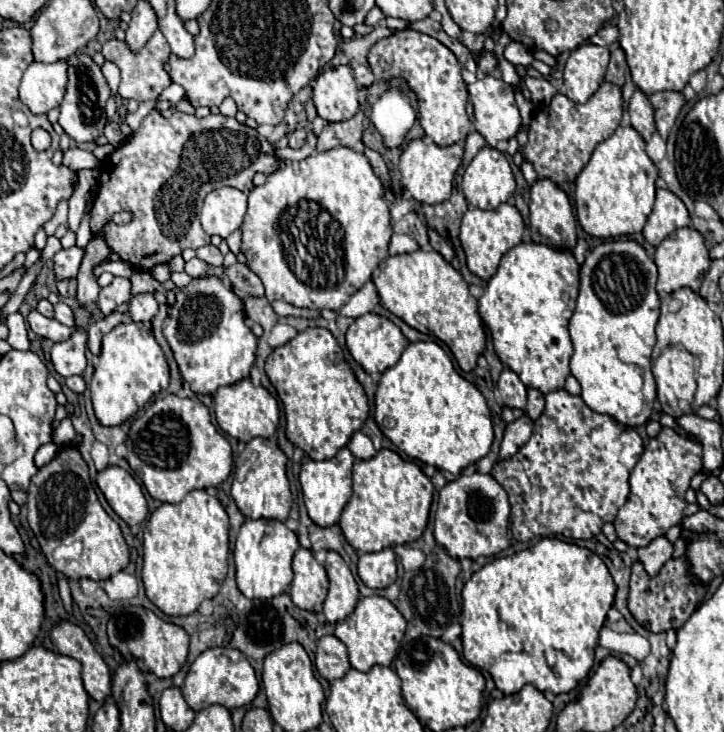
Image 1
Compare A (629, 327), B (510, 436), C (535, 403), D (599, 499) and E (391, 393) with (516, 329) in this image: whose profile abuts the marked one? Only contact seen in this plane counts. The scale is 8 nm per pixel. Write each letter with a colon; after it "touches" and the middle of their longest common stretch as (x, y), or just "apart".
A: touches (570, 319)
B: apart
C: touches (538, 389)
D: touches (554, 390)
E: apart

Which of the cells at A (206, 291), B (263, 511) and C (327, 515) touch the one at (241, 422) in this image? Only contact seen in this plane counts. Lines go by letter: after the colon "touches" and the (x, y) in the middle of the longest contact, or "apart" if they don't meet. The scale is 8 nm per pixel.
A: touches (229, 384)
B: touches (258, 436)
C: apart

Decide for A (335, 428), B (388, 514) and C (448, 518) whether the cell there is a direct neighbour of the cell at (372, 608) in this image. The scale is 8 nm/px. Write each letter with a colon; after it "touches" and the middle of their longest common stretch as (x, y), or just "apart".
A: apart
B: apart
C: apart

